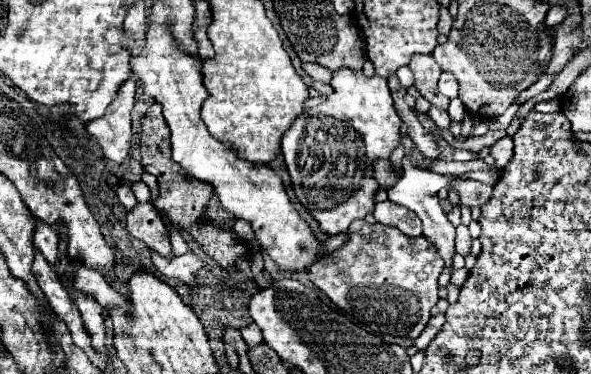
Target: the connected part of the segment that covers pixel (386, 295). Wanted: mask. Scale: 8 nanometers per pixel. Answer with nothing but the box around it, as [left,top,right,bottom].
[307,221,445,339]

